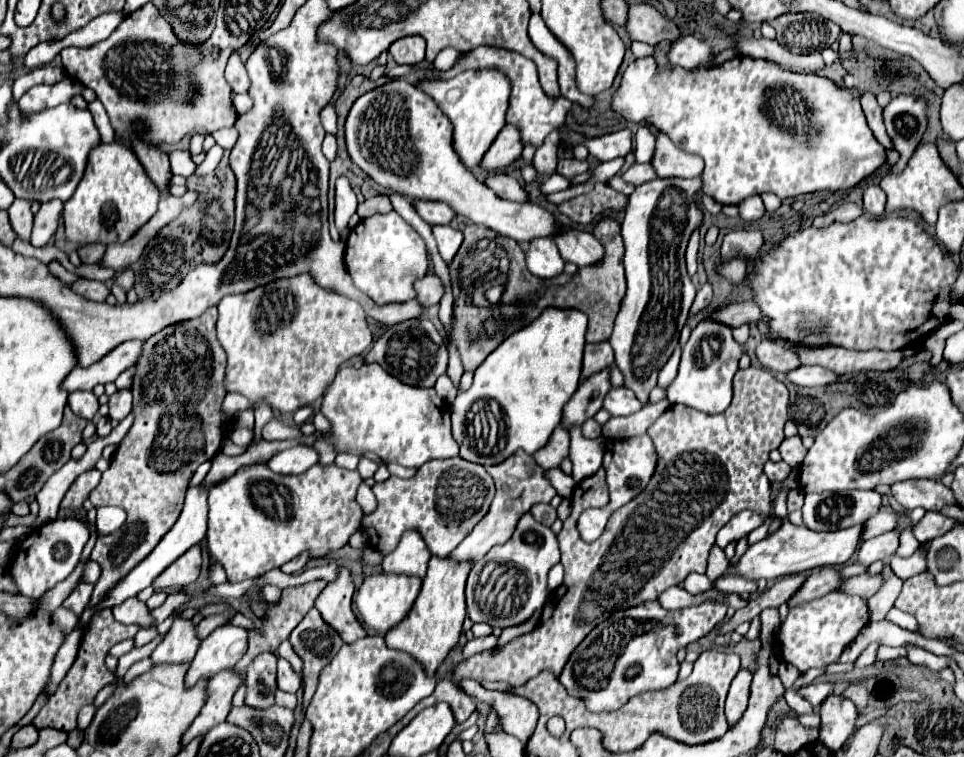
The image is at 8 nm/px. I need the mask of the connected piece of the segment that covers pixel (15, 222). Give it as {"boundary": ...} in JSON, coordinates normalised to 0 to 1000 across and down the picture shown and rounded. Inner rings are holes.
{"boundary":[[[16,264],[9,275],[9,288],[11,299],[18,306],[18,312],[26,320],[32,314],[32,301],[34,301],[34,280],[32,280],[32,267],[28,264]]]}

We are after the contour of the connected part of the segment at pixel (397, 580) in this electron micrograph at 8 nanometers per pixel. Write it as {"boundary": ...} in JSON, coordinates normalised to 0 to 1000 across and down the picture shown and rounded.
{"boundary":[[[391,758],[379,764],[379,769],[372,777],[370,785],[370,806],[377,819],[377,824],[391,835],[391,838],[401,838],[406,830],[410,830],[428,803],[433,787],[437,779],[437,766],[435,764],[422,764],[422,761],[410,761],[410,758]]]}

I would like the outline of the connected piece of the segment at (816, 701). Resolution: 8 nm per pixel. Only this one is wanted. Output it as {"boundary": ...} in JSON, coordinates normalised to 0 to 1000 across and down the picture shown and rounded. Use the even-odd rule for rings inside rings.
{"boundary":[[[839,904],[827,911],[829,919],[833,919],[837,927],[841,927],[845,935],[854,927],[854,922],[858,922],[862,914],[862,904]]]}

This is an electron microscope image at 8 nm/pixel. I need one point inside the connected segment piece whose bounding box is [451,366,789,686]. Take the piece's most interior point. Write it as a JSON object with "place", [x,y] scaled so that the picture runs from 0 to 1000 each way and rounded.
{"place":[737,617]}

